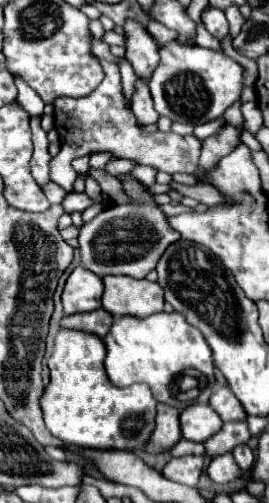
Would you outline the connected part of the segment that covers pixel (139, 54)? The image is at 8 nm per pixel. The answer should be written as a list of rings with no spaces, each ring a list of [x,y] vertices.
[[[127,21],[123,29],[125,29],[125,37],[127,37],[125,59],[133,65],[135,75],[139,79],[147,81],[151,77],[153,69],[157,69],[159,47],[143,25],[139,25],[135,21]]]

